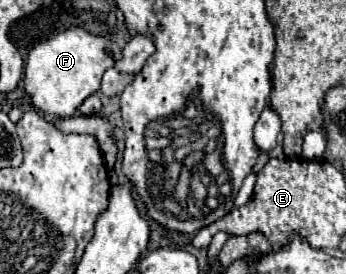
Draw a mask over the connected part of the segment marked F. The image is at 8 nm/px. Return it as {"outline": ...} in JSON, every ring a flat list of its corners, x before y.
{"outline":[[73,26,61,34,37,44,25,60,25,90,37,110,49,112,59,118,69,118,77,114,83,100,95,94,101,86,101,76,105,70,113,68,115,62,123,58,119,44,111,42,107,36,97,36,85,28]]}

